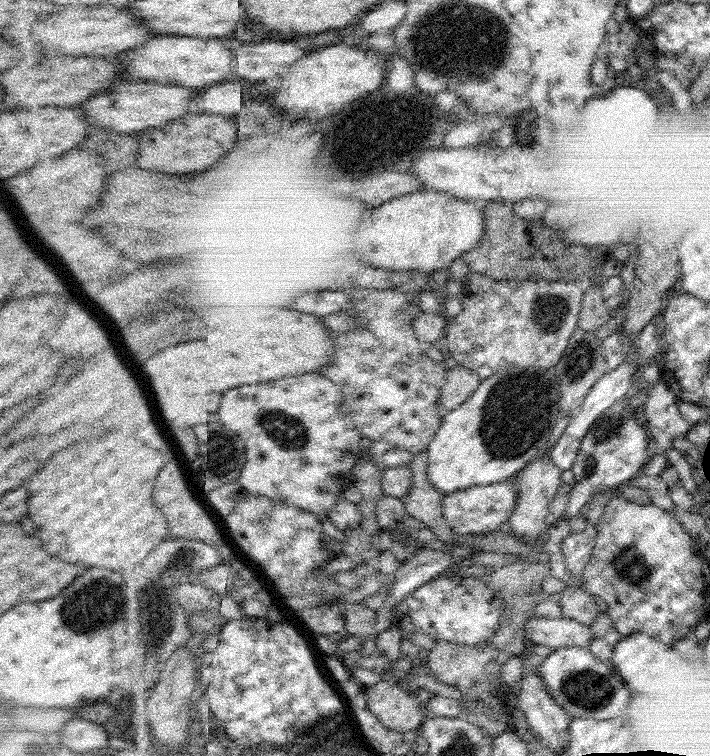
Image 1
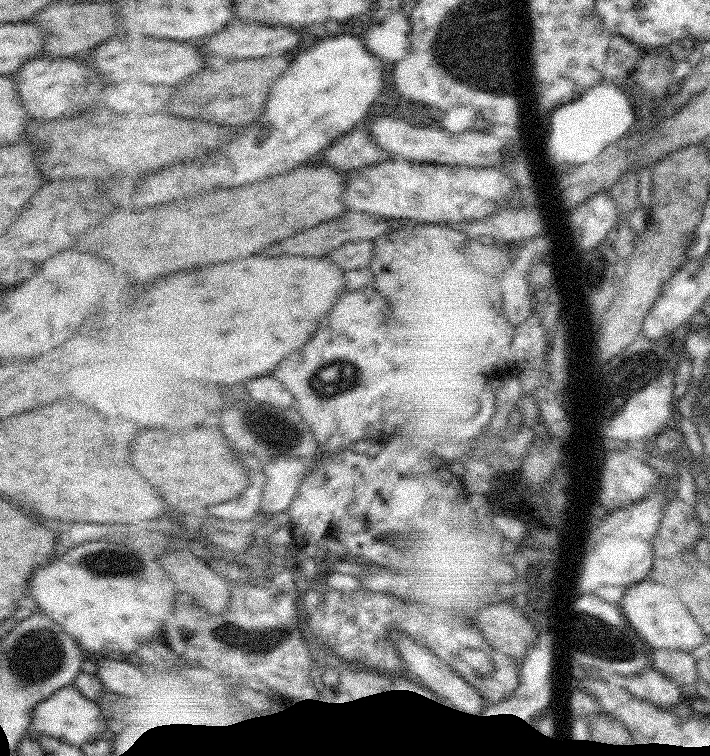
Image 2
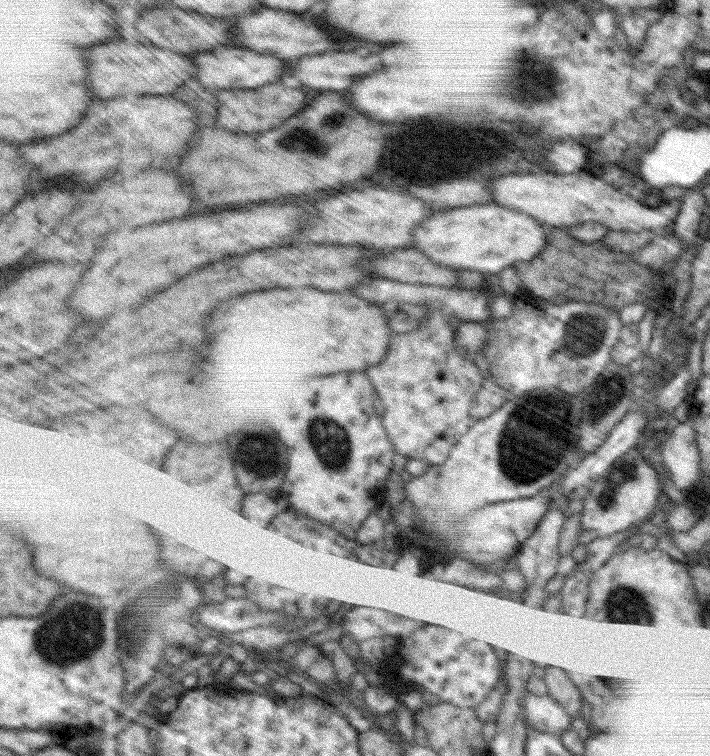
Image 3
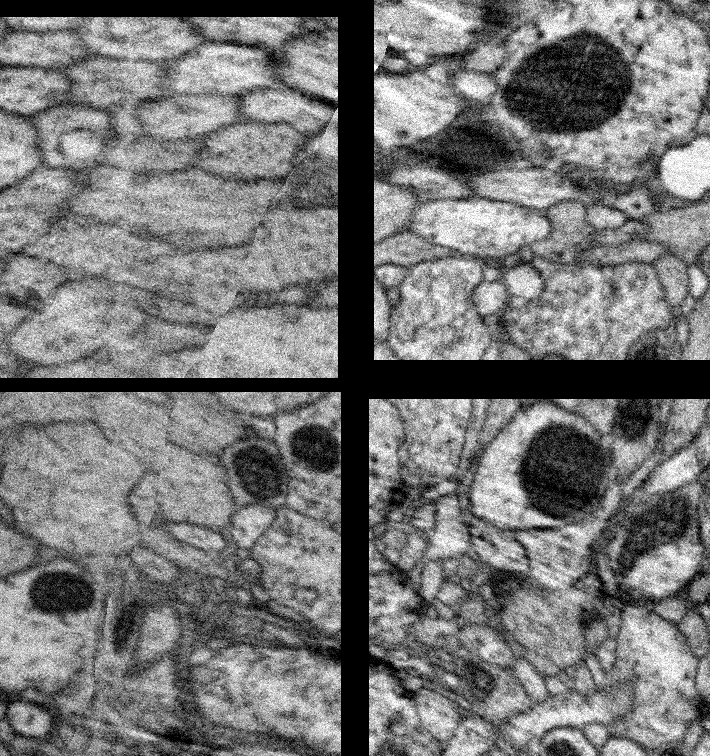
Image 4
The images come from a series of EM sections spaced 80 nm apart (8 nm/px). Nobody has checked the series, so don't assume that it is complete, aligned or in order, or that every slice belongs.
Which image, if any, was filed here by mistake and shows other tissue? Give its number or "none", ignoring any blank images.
none

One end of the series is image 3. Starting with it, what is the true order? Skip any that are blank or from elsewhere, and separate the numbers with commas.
3, 1, 4, 2

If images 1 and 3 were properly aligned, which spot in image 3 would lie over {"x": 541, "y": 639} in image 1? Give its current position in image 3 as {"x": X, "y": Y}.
{"x": 522, "y": 711}

